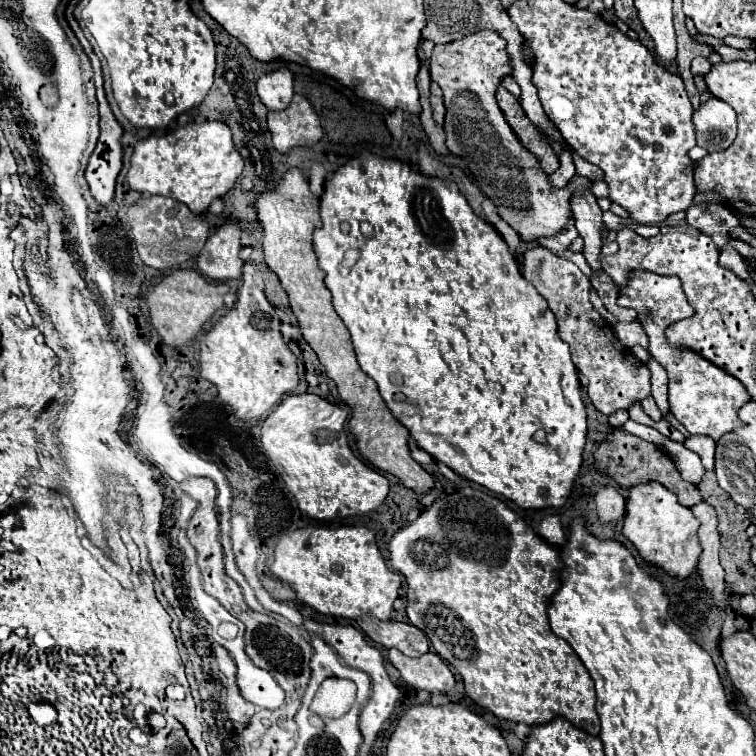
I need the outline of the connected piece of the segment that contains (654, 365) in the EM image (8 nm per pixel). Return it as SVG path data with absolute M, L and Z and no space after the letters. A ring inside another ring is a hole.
M651 357L649 361L649 369L651 369L651 395L659 407L659 411L663 413L663 417L669 415L669 403L667 403L667 373L665 369Z

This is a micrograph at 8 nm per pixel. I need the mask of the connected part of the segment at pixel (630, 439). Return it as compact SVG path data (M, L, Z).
M613 429L605 439L603 443L597 447L595 451L595 469L605 475L605 477L611 477L613 481L617 481L621 487L629 489L637 483L649 483L649 481L657 481L661 483L665 489L669 489L671 493L677 495L679 503L683 507L693 507L701 501L701 495L699 495L699 489L687 481L681 479L673 459L661 451L657 445L649 443L649 441L643 441L641 437L635 437L631 433L627 433L625 429Z

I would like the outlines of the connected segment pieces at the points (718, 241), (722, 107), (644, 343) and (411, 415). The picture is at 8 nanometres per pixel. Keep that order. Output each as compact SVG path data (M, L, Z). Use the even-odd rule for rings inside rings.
M701 203L701 205L691 205L685 211L685 221L699 229L701 233L709 235L715 241L715 247L721 251L727 247L729 243L729 235L727 231L735 225L741 225L741 215L729 211L723 205L717 203Z
M709 99L701 103L693 113L697 145L707 151L727 149L737 135L735 111L721 99Z
M633 321L633 323L619 323L614 325L614 331L616 337L619 337L619 341L625 345L625 347L633 347L633 345L641 345L641 347L649 347L649 341L647 341L647 335L643 331L643 325L639 321Z
M369 153L351 159L345 167L339 167L325 181L325 191L321 195L321 221L323 227L315 229L313 233L313 249L317 253L319 267L325 273L325 287L331 291L337 315L351 333L351 341L361 369L377 383L377 389L389 411L395 415L395 419L411 433L411 437L423 451L427 451L433 459L445 463L457 475L479 483L497 495L507 497L521 509L559 509L571 495L583 461L587 419L585 405L581 401L581 383L577 369L571 361L569 345L563 343L557 335L555 315L547 309L547 301L537 293L537 289L527 279L523 279L523 275L519 273L517 259L509 251L503 237L489 223L485 223L473 213L467 199L459 193L453 181L447 183L441 179L429 179L401 161L383 159ZM361 221L373 225L371 237L365 237L361 233ZM347 249L359 249L359 259L343 277L339 273L339 265Z

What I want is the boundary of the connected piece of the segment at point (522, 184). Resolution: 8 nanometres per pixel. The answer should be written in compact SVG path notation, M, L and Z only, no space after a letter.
M479 31L473 35L467 35L463 39L435 45L433 55L431 55L431 79L441 85L443 95L445 95L445 135L447 135L447 147L453 155L463 155L467 161L467 167L473 175L477 175L477 185L479 189L495 203L497 213L501 219L505 219L519 235L523 241L535 241L539 235L555 235L561 233L571 217L571 207L569 199L579 187L591 187L591 181L585 177L575 175L565 189L553 189L549 185L547 173L541 171L539 161L535 161L535 155L523 149L523 145L515 139L513 129L507 125L497 101L495 101L495 91L497 85L501 85L501 79L511 75L511 65L505 49L507 41L499 37L495 31Z

